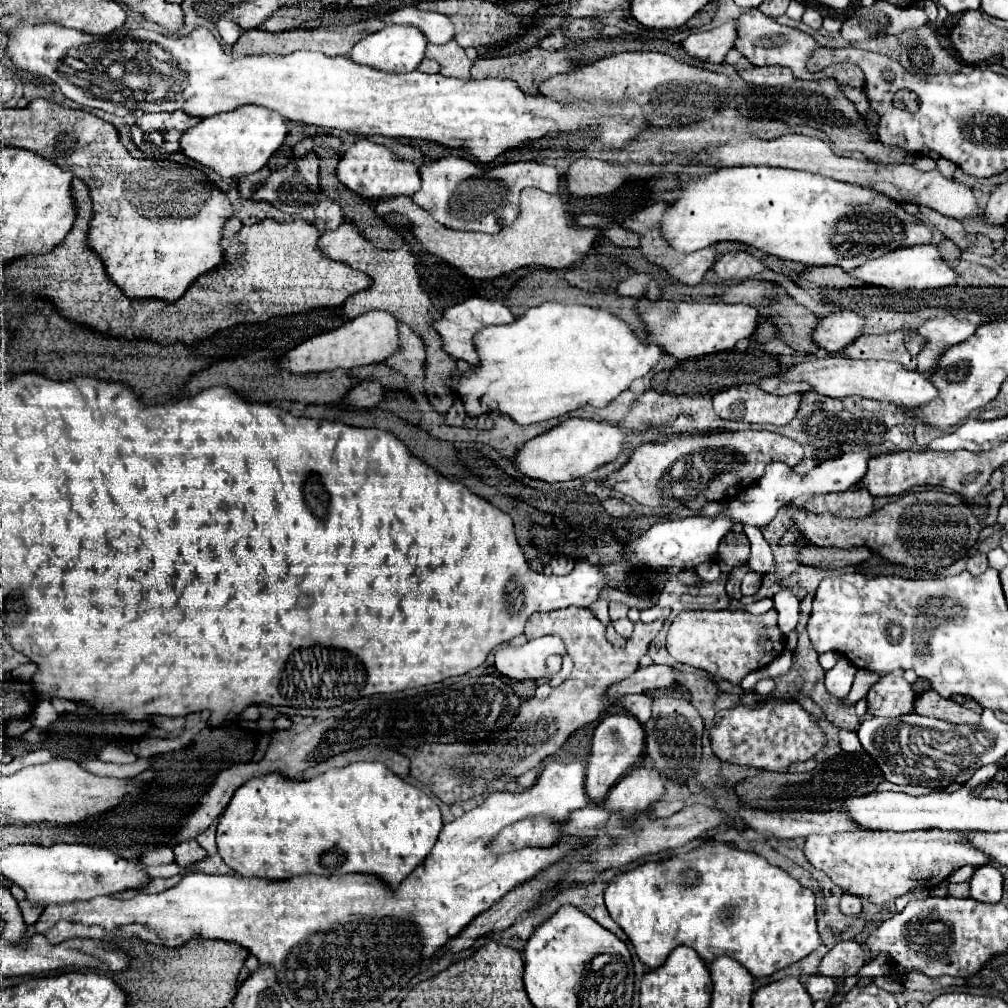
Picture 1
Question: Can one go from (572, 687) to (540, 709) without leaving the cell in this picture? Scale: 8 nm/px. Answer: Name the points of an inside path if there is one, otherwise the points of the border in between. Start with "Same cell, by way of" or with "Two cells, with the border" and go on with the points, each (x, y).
Same cell, by way of (556, 703)

